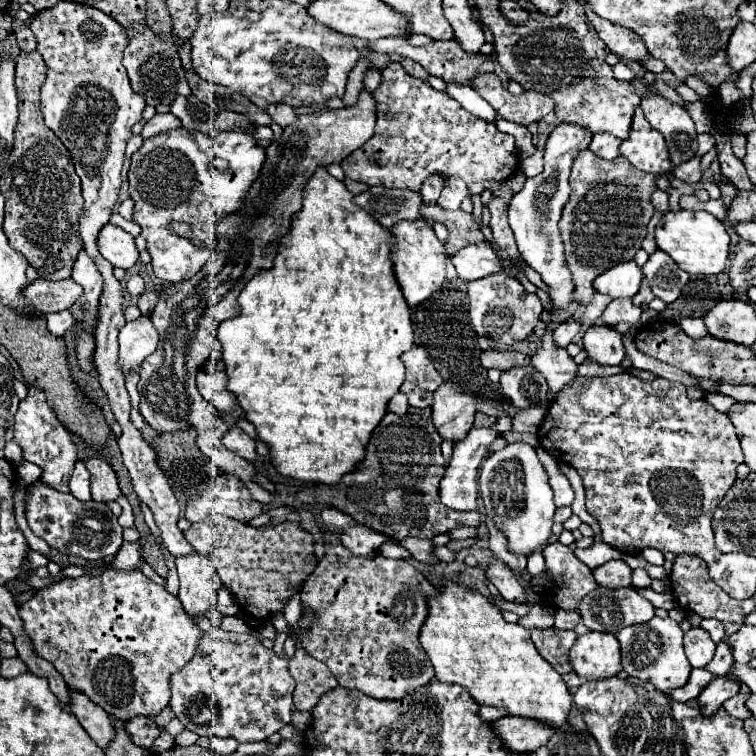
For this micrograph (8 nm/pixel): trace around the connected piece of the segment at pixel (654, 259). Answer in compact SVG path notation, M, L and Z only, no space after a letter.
M653 252L643 266L643 274L649 280L649 286L657 298L665 304L671 304L679 298L681 288L689 280L689 274L681 270L665 252Z

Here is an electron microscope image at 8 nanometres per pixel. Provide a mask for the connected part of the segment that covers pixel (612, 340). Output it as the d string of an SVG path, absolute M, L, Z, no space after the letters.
M607 324L591 326L583 336L583 348L587 350L589 358L597 360L599 364L621 364L625 358L623 334L615 332L613 326Z

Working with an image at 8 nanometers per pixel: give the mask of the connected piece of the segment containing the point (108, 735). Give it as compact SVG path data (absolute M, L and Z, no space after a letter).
M71 692L71 710L77 716L79 724L85 728L85 732L97 742L99 748L105 750L115 736L115 724L111 722L107 712L93 704L81 692Z

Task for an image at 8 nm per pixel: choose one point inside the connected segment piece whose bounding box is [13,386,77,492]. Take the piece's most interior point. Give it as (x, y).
(45, 441)

